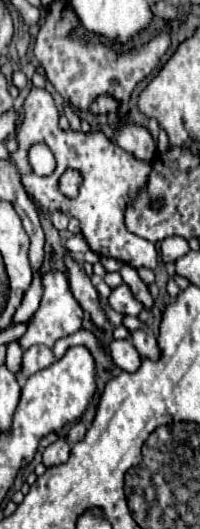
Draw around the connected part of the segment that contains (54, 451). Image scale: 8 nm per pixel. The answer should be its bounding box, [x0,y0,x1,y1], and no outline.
[43,437,69,467]

